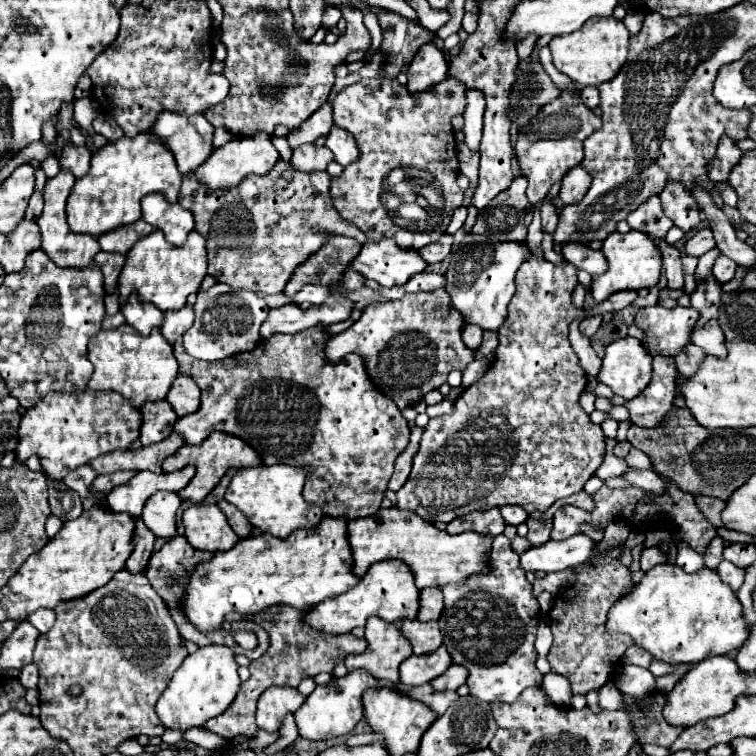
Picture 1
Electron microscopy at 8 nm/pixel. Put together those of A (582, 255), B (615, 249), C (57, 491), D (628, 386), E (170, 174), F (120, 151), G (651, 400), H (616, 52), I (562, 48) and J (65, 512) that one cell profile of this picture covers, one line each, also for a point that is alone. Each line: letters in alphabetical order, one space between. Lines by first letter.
A
B
C J
D
E F
G
H I

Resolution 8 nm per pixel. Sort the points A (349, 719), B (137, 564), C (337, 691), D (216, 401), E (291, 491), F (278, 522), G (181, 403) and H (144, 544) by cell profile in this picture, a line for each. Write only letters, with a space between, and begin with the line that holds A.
A C
B H
D
E F
G

